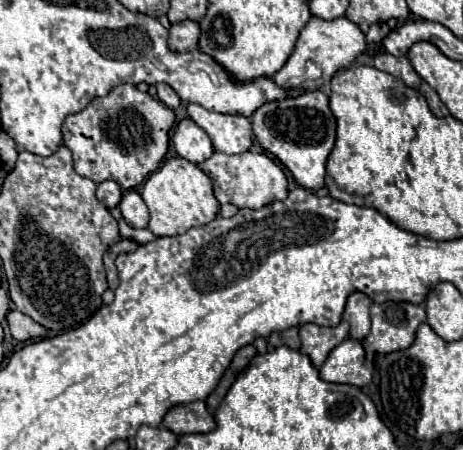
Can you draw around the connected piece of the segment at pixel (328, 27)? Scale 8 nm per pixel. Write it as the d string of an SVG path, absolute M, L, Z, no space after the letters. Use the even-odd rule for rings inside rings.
M311 17L309 23L301 29L301 35L299 35L299 39L295 43L295 49L293 49L291 57L281 67L281 71L277 71L273 75L273 81L281 89L303 89L303 91L321 89L323 85L329 83L329 79L337 71L351 67L355 63L355 59L365 51L365 47L367 47L365 35L347 17L339 17L339 19L333 19L333 21ZM309 65L315 65L317 69L321 69L319 79L307 79L307 67Z

